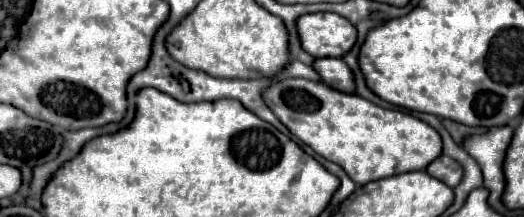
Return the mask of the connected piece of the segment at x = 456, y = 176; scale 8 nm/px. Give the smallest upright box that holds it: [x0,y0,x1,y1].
[426,155,464,189]

